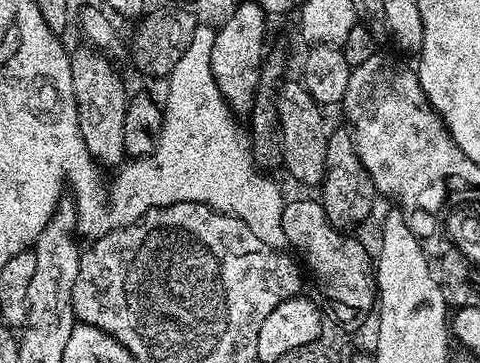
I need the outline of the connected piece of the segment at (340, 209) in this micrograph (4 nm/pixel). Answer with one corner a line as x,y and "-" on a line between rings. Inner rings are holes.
331,129
327,133
328,148
326,149
326,174
322,177
320,187
320,201
324,212
327,214
327,220
330,225
334,226
338,231
353,231
353,226
358,226
370,213
374,210
374,201
380,198
376,184
372,184
372,176
368,176
368,168
364,168
364,164
360,160
360,156
356,152
356,144
354,143
354,135
349,129
342,130

